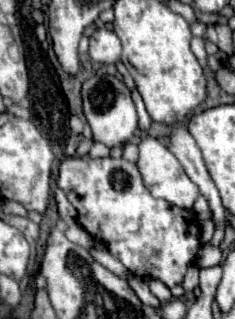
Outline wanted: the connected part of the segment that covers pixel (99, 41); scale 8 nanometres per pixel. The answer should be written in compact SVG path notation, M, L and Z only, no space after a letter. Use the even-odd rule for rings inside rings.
M96 28L90 36L90 58L100 64L116 64L120 60L120 40L108 28Z

